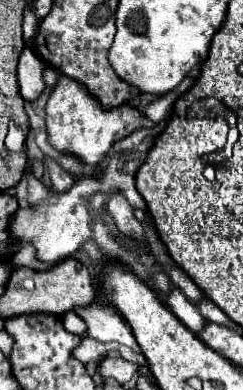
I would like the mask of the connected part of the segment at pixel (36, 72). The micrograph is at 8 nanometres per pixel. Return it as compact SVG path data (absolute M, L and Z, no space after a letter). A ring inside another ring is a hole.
M29 47L23 49L23 53L19 55L19 65L17 65L17 79L19 79L19 89L25 101L35 101L43 89L45 89L45 81L43 81L43 69L45 69L45 61L31 51Z

